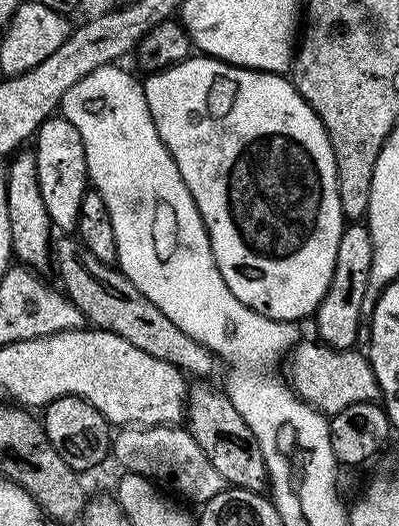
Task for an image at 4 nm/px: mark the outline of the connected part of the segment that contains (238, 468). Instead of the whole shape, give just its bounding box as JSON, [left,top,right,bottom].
[184,379,269,493]

